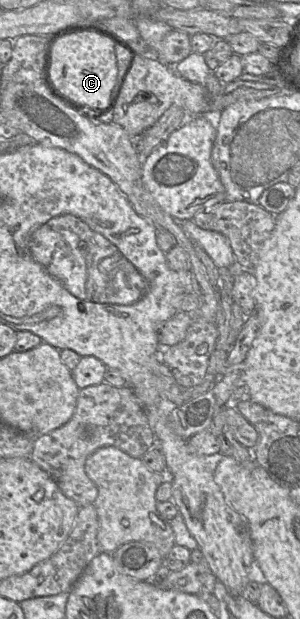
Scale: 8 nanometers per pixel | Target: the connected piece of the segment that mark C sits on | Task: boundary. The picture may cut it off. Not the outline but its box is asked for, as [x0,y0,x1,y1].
[48,31,118,107]

